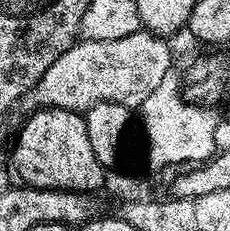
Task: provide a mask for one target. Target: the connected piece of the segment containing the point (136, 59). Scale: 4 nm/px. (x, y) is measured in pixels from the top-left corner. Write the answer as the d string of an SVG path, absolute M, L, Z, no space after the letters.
M143 28L130 36L122 36L122 40L77 40L69 50L62 52L62 56L58 56L58 60L54 60L54 64L50 64L50 68L46 68L46 72L42 72L42 80L38 80L32 91L20 99L19 109L31 112L45 106L57 106L63 110L86 112L99 102L139 108L146 96L150 96L150 92L154 92L154 88L158 88L158 84L162 84L162 80L169 77L172 50L164 42L167 41L161 35Z

